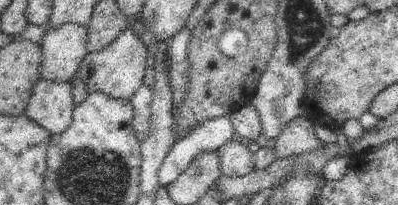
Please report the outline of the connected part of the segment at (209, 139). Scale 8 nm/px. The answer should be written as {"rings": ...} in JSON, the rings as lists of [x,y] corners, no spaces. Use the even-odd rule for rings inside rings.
{"rings":[[[230,116],[207,120],[192,133],[177,141],[164,158],[157,176],[162,187],[172,183],[202,152],[217,150],[228,140],[235,139],[235,127]]]}

